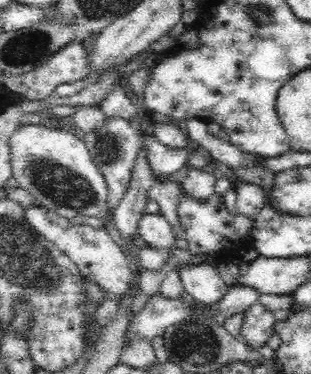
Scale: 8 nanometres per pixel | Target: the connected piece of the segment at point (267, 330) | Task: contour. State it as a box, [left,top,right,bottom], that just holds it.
[241,302,275,349]

